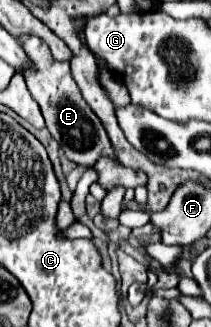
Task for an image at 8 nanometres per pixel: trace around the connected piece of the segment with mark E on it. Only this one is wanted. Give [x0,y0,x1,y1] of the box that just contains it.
[19,36,117,166]

